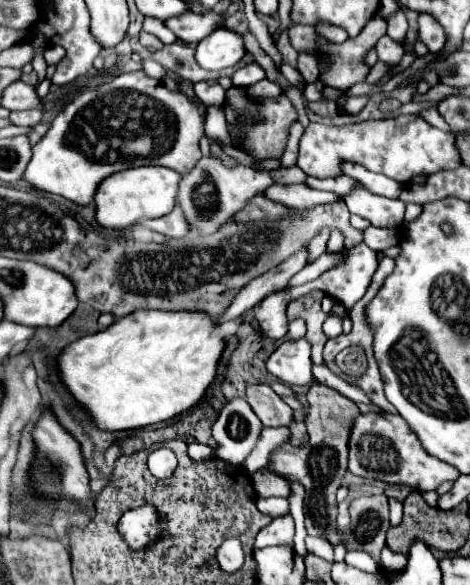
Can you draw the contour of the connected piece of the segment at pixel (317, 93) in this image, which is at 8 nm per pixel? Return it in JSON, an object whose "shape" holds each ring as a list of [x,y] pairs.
{"shape":[[[317,79],[315,83],[311,83],[311,85],[305,87],[305,97],[307,97],[309,101],[325,101],[323,89],[325,89],[325,83],[323,83],[321,79]]]}

